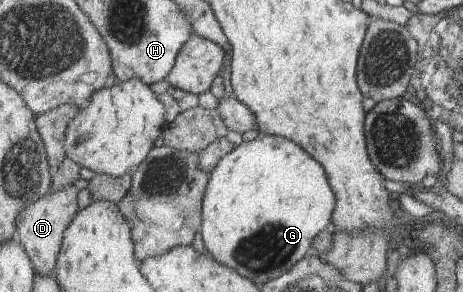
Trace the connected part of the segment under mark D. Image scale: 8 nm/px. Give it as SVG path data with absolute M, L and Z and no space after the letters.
M74 185L65 186L58 192L50 190L36 199L36 202L26 205L20 212L17 237L27 248L36 274L47 275L56 272L66 229L78 212L78 190Z

